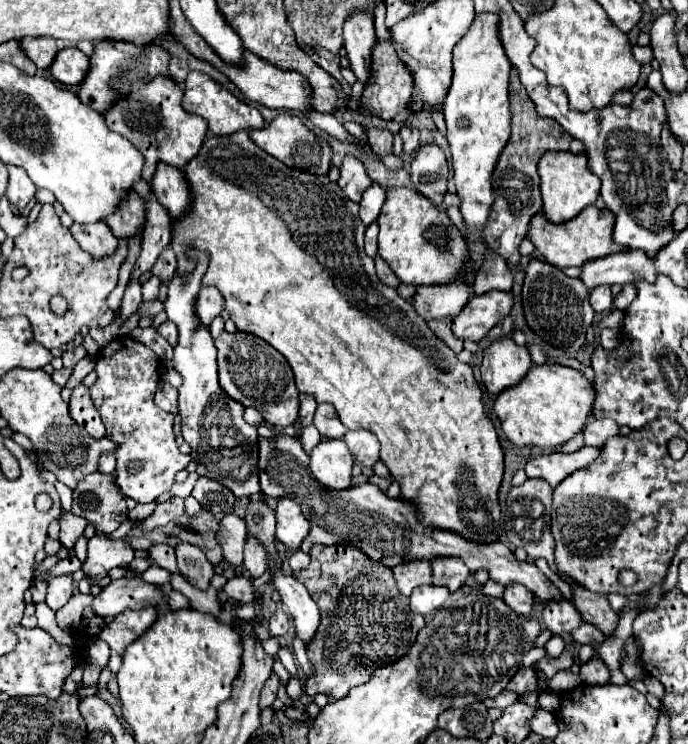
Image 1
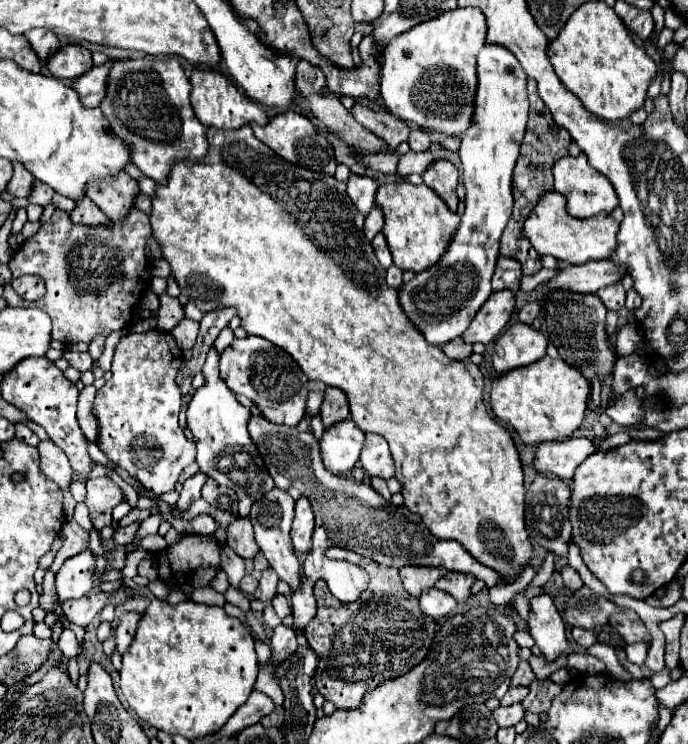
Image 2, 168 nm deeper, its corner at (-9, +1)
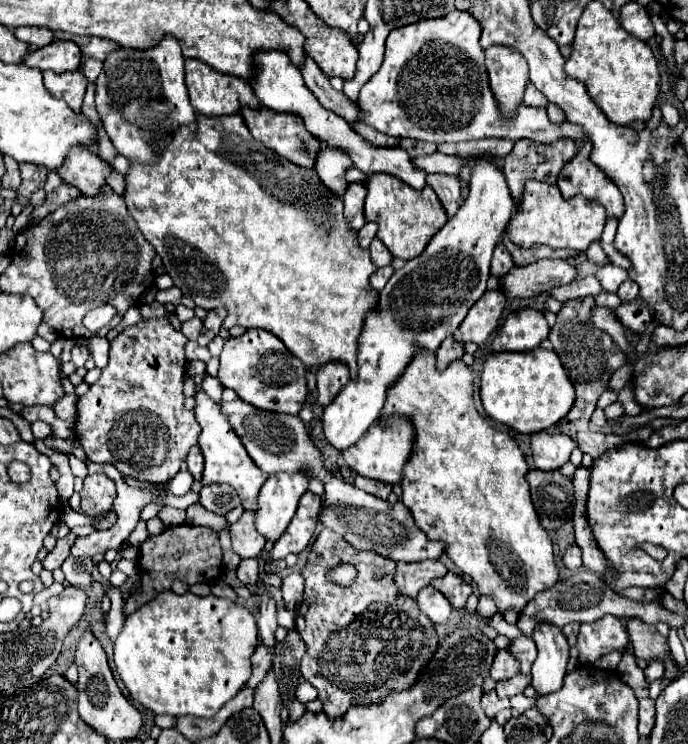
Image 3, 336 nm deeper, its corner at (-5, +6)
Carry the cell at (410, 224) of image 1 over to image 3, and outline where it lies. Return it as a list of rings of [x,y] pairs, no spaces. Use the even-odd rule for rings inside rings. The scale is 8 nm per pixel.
[[[371,174],[367,178],[367,198],[365,198],[365,218],[369,222],[377,222],[377,238],[389,248],[395,258],[413,260],[417,258],[429,240],[443,228],[447,222],[447,212],[441,206],[437,194],[425,186],[423,190],[415,190],[405,182],[397,180],[389,174]]]

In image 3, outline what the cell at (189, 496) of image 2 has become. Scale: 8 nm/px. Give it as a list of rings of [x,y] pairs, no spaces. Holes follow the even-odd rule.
[[[197,446],[191,448],[189,456],[187,456],[187,470],[191,472],[195,482],[201,482],[201,474],[203,474],[203,460],[201,460],[201,450]]]

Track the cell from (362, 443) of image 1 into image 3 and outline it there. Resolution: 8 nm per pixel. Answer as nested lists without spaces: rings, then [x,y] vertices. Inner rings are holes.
[[[394,414],[387,420],[377,422],[361,436],[361,440],[343,452],[343,458],[349,468],[353,468],[359,476],[381,480],[385,484],[397,484],[401,480],[401,468],[407,462],[413,448],[413,426],[405,415]]]

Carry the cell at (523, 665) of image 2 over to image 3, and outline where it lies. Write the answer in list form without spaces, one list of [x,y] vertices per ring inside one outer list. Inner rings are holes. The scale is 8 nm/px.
[[[499,650],[497,652],[497,660],[493,662],[493,680],[505,680],[519,674],[519,660],[515,660],[515,656],[509,650]]]

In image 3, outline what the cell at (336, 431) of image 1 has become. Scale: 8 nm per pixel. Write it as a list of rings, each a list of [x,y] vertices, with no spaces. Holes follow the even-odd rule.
[[[325,364],[317,372],[317,402],[325,408],[349,382],[349,370],[341,364]]]

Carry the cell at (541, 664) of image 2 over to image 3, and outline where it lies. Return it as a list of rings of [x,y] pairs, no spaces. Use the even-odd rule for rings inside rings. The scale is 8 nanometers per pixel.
[[[527,636],[515,638],[513,644],[511,644],[511,648],[509,648],[509,652],[513,652],[513,656],[519,660],[521,672],[529,676],[529,674],[531,674],[531,664],[533,664],[535,658],[537,658],[537,648],[535,648],[533,640],[527,638]]]

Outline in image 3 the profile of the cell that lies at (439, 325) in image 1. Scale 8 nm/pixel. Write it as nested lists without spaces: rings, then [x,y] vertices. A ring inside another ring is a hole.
[[[449,336],[449,340],[445,340],[445,344],[441,344],[441,348],[437,348],[435,354],[437,354],[437,368],[443,370],[449,362],[453,362],[465,354],[463,342],[457,342],[453,336]]]

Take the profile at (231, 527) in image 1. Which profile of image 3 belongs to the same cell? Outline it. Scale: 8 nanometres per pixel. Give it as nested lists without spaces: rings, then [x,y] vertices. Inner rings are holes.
[[[243,512],[243,516],[231,524],[231,542],[233,550],[241,558],[257,558],[265,546],[265,538],[255,532],[253,512]]]

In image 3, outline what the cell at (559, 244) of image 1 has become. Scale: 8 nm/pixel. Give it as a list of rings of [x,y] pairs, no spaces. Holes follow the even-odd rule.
[[[529,180],[525,184],[521,206],[507,226],[507,234],[523,248],[529,248],[533,244],[547,244],[551,248],[571,248],[585,252],[593,242],[601,240],[605,220],[607,214],[601,204],[589,202],[583,196],[565,198],[555,184]]]

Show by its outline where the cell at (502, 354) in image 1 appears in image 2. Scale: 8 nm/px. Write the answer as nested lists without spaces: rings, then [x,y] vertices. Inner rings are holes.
[[[513,323],[495,341],[493,367],[497,373],[507,373],[515,367],[523,367],[545,357],[545,349],[547,339],[539,329],[525,323]]]

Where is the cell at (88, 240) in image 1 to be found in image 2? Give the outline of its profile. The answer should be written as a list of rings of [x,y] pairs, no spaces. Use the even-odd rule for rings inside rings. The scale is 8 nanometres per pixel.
[[[81,197],[81,201],[75,201],[75,209],[71,211],[71,221],[81,225],[101,225],[101,223],[109,223],[111,219],[103,215],[101,209],[97,209],[93,201],[89,201],[89,197]]]

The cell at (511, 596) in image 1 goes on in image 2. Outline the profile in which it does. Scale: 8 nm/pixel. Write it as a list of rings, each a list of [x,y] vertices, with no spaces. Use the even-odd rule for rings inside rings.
[[[547,593],[531,599],[529,615],[529,633],[535,639],[535,645],[541,649],[541,655],[553,663],[561,655],[571,655],[575,647],[565,635],[565,623],[553,605]]]

